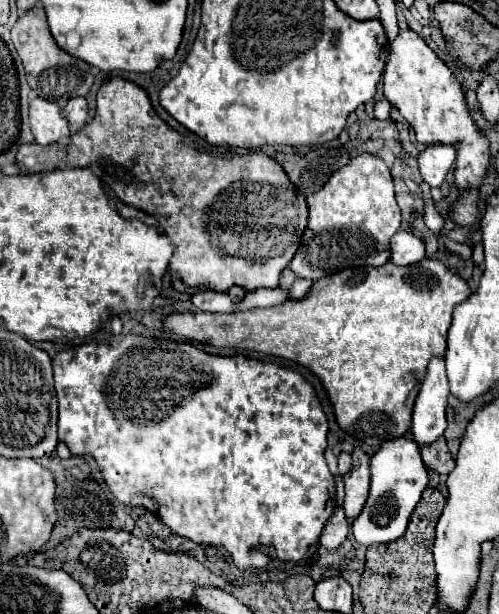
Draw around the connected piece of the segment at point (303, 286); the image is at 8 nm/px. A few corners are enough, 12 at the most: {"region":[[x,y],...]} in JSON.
{"region":[[296,279],[290,287],[290,299],[302,299],[312,281]]}

